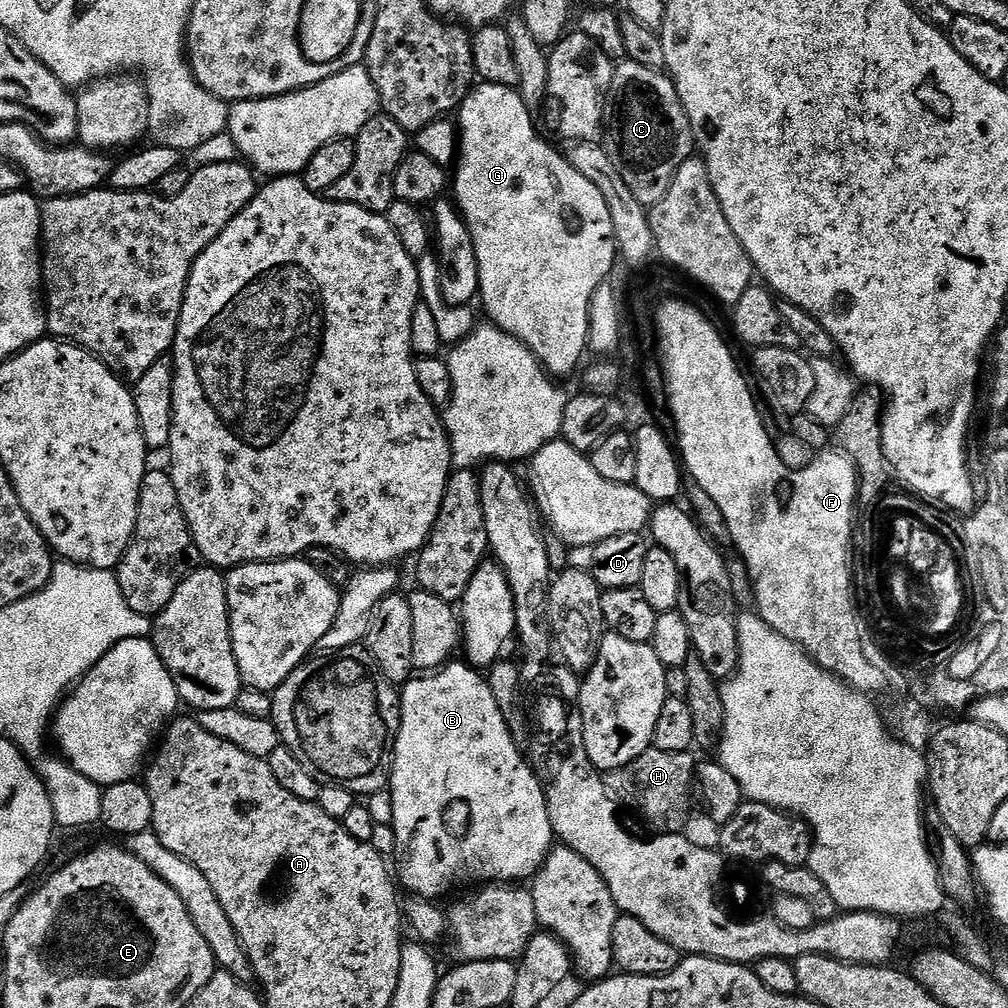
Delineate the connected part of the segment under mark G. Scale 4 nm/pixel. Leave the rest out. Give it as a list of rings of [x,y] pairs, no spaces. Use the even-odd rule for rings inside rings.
[[[477,83],[458,109],[458,159],[455,161],[454,188],[456,197],[454,203],[466,226],[470,230],[470,238],[474,238],[474,254],[478,254],[478,278],[480,279],[479,299],[484,299],[484,312],[489,321],[501,328],[506,334],[518,339],[536,356],[538,363],[544,368],[548,376],[568,376],[576,367],[581,367],[580,359],[584,351],[589,351],[588,343],[588,315],[594,294],[601,284],[609,279],[612,263],[617,263],[618,249],[614,234],[614,221],[610,219],[610,209],[606,207],[606,198],[569,162],[563,151],[555,152],[542,137],[536,133],[536,124],[532,121],[533,113],[524,105],[516,88],[507,88],[497,84]]]

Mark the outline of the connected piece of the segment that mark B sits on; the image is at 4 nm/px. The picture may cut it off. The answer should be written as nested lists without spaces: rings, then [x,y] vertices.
[[[449,662],[439,670],[433,670],[427,674],[417,675],[415,678],[408,681],[403,685],[400,692],[400,729],[396,735],[396,751],[392,754],[392,774],[390,777],[390,791],[392,793],[392,805],[394,806],[394,818],[392,819],[392,829],[396,835],[396,851],[394,853],[395,859],[400,859],[400,876],[398,872],[398,884],[401,889],[404,888],[406,893],[411,894],[413,897],[424,897],[428,901],[435,901],[436,896],[444,896],[451,890],[455,884],[468,884],[472,883],[472,886],[483,886],[489,882],[524,882],[529,878],[536,875],[536,871],[544,865],[544,859],[547,858],[548,853],[552,851],[554,847],[554,837],[552,835],[552,827],[550,826],[550,814],[548,813],[548,797],[546,795],[545,785],[535,776],[533,765],[529,763],[526,756],[523,756],[521,749],[517,747],[514,735],[508,729],[506,722],[503,720],[502,712],[498,708],[498,702],[494,698],[494,694],[490,690],[487,679],[477,669],[469,666],[467,663],[461,662]]]

